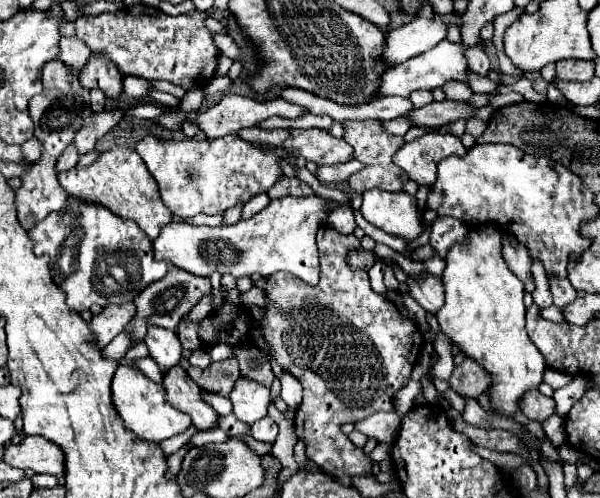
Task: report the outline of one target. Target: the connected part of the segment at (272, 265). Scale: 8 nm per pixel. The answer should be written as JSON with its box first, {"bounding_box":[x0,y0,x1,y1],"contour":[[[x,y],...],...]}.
{"bounding_box":[153,197,329,285],"contour":[[[281,197],[273,199],[263,211],[247,221],[221,227],[195,227],[183,221],[173,221],[163,227],[161,235],[153,243],[155,259],[171,261],[175,267],[185,269],[193,275],[209,277],[211,273],[231,273],[233,277],[243,275],[271,275],[287,271],[307,285],[319,281],[319,255],[317,255],[317,231],[327,223],[329,199],[311,197]]]}

